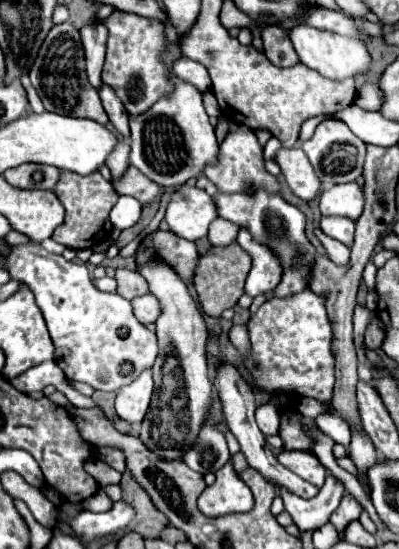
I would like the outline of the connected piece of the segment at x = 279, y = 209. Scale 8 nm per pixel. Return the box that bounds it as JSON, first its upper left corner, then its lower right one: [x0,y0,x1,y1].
[216,191,316,297]

